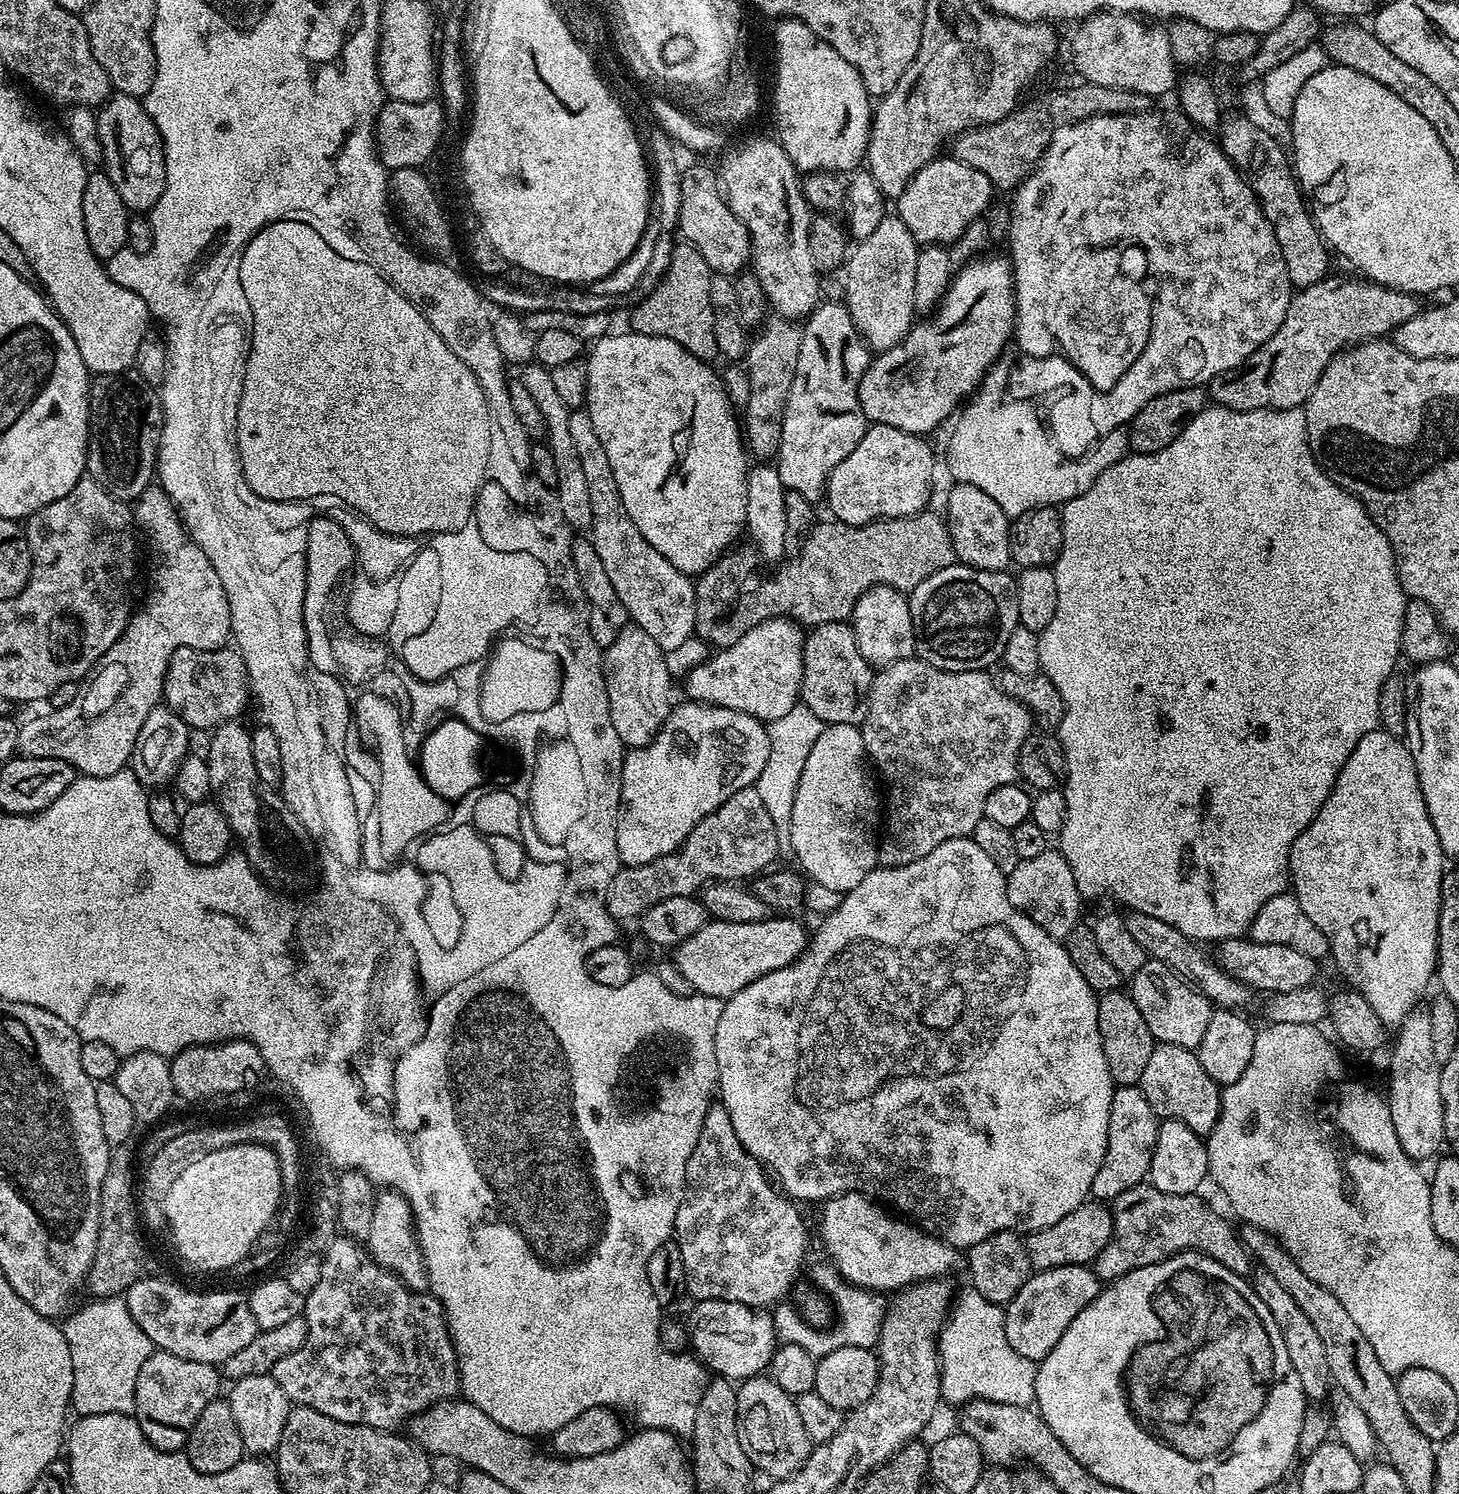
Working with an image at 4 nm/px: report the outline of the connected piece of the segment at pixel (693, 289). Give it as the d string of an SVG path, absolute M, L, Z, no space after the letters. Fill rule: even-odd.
M677 243L670 254L670 266L666 266L666 274L662 274L658 286L654 286L654 290L642 298L639 306L631 309L631 331L670 338L670 342L678 342L678 346L694 354L694 358L705 362L715 361L720 351L714 339L714 306L710 306L710 282L713 275L706 258L698 254L693 244Z

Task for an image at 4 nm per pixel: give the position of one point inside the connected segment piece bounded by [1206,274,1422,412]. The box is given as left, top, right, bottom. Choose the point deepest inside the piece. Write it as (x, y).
(1322, 320)

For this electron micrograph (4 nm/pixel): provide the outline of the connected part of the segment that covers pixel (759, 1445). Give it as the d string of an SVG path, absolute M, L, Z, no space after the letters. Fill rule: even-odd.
M767 1375L752 1376L736 1389L738 1398L738 1442L746 1450L749 1464L758 1466L768 1478L793 1476L808 1461L813 1450L812 1440L798 1418L798 1410L793 1397L782 1390Z

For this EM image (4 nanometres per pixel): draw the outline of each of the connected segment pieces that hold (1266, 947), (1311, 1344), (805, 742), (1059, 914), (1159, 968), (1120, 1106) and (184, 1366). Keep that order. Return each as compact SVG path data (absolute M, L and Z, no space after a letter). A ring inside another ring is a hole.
M1251 938L1221 940L1215 945L1214 959L1234 978L1246 982L1257 993L1290 994L1290 990L1311 988L1317 983L1316 968L1318 961L1302 950L1290 946L1278 946L1278 942L1258 942Z
M1257 1271L1251 1277L1250 1283L1258 1298L1262 1298L1266 1310L1270 1310L1274 1326L1278 1326L1282 1334L1282 1342L1286 1342L1286 1354L1290 1354L1294 1374L1298 1374L1298 1382L1302 1382L1305 1401L1324 1402L1320 1400L1327 1398L1328 1388L1333 1387L1333 1382L1330 1366L1326 1362L1326 1350L1322 1347L1322 1338L1318 1335L1318 1330L1314 1330L1314 1322L1310 1322L1310 1318L1306 1318L1306 1313L1298 1307L1298 1302L1294 1302L1294 1298L1290 1298L1290 1294L1286 1294L1286 1290L1278 1286L1274 1274Z
M798 702L782 718L767 721L770 738L770 758L766 758L766 766L762 774L758 774L755 788L766 805L766 810L774 822L776 831L784 834L792 827L794 814L794 794L798 790L798 778L802 778L802 769L806 766L806 758L810 758L810 750L825 727L824 720L814 714L803 702Z
M1049 850L1035 858L1020 860L1018 866L1007 873L1006 894L1019 912L1038 922L1038 926L1042 926L1046 934L1061 942L1070 934L1070 930L1074 930L1076 924L1081 923L1082 897L1076 885L1074 870L1058 850Z
M1145 959L1142 970L1131 976L1130 984L1134 1006L1138 1006L1142 1019L1145 1020L1146 1026L1150 1026L1150 1034L1156 1041L1193 1050L1198 1047L1214 1011L1211 1000L1157 960Z
M1120 1086L1113 1091L1106 1154L1102 1158L1102 1166L1098 1166L1098 1174L1094 1174L1092 1183L1091 1195L1097 1201L1116 1200L1118 1194L1126 1194L1126 1190L1148 1180L1148 1171L1159 1129L1156 1111L1152 1109L1150 1102L1146 1102L1140 1087Z
M180 1358L176 1380L140 1380L140 1407L134 1415L142 1426L142 1434L163 1452L181 1451L188 1443L194 1422L198 1422L198 1414L202 1414L211 1400L217 1399L220 1380L221 1373L213 1365L186 1358Z

